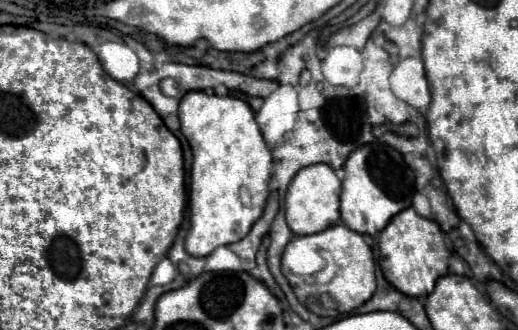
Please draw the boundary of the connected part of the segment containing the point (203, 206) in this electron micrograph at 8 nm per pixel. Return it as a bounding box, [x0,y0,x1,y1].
[178,91,272,257]

